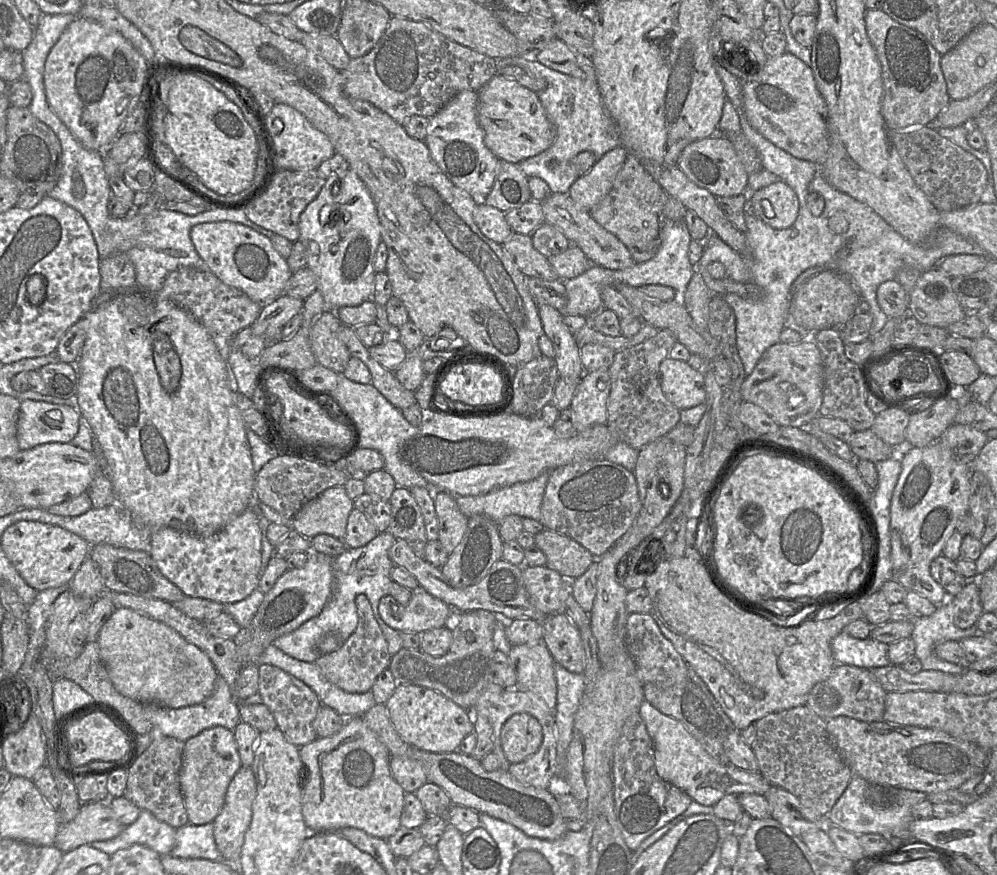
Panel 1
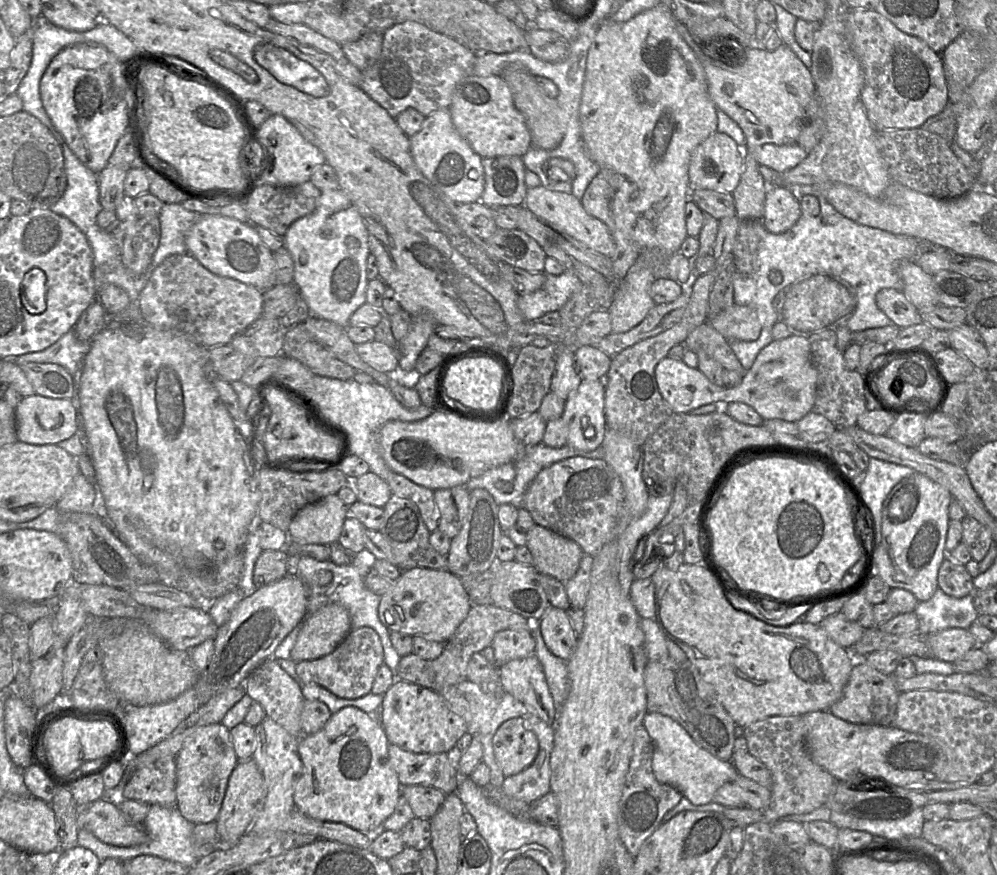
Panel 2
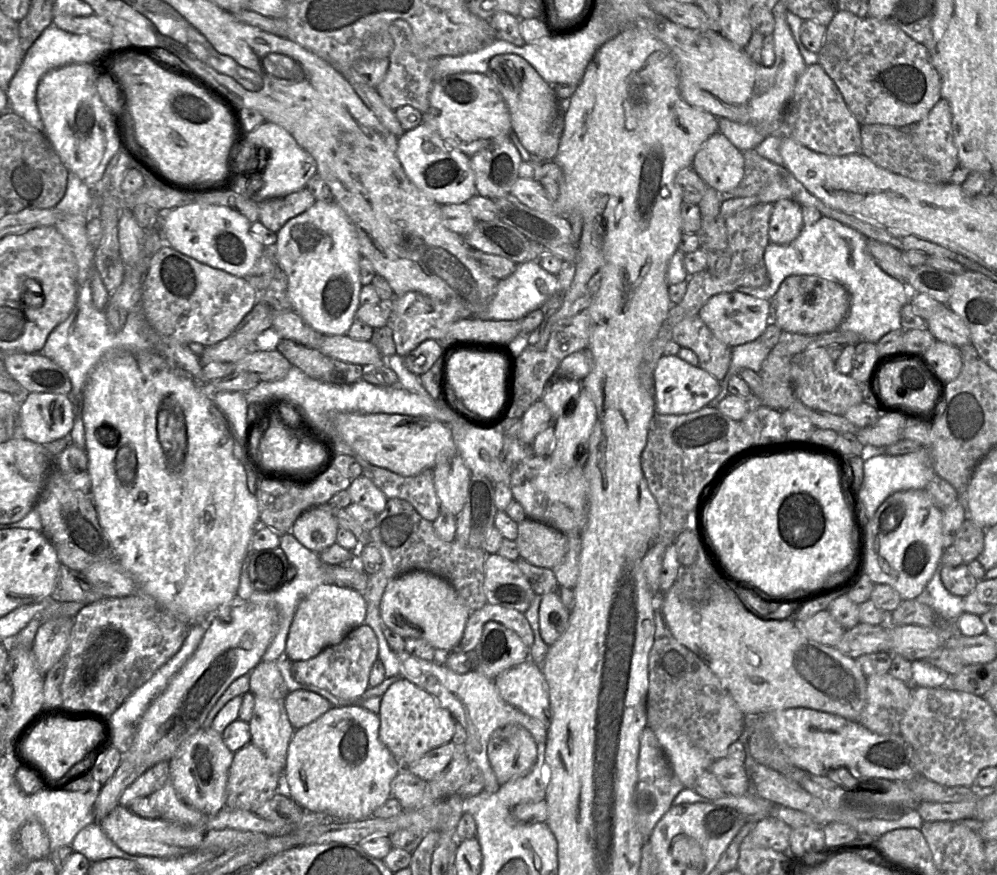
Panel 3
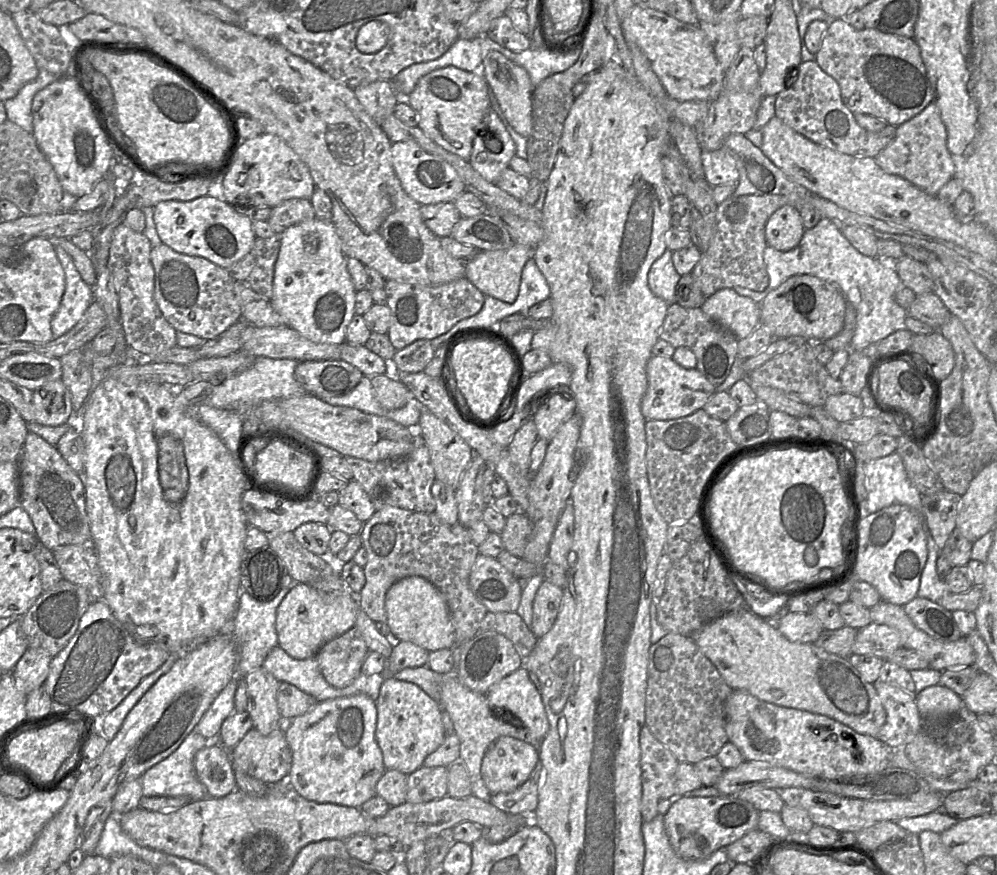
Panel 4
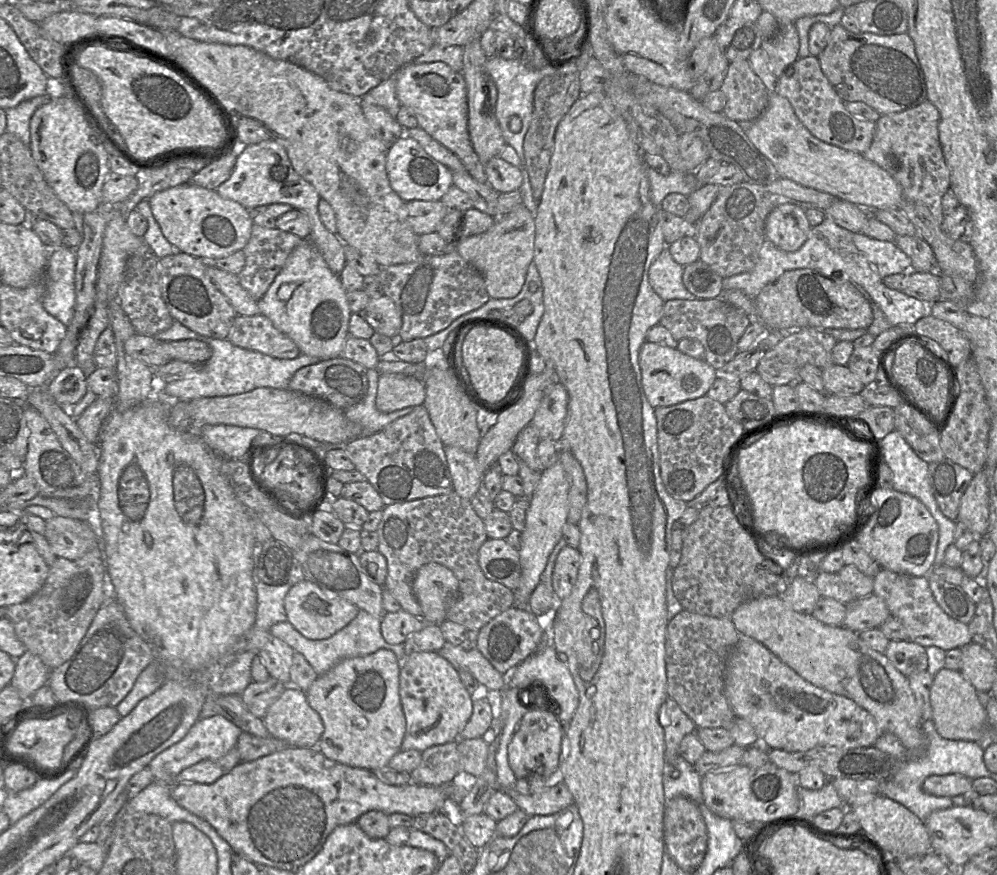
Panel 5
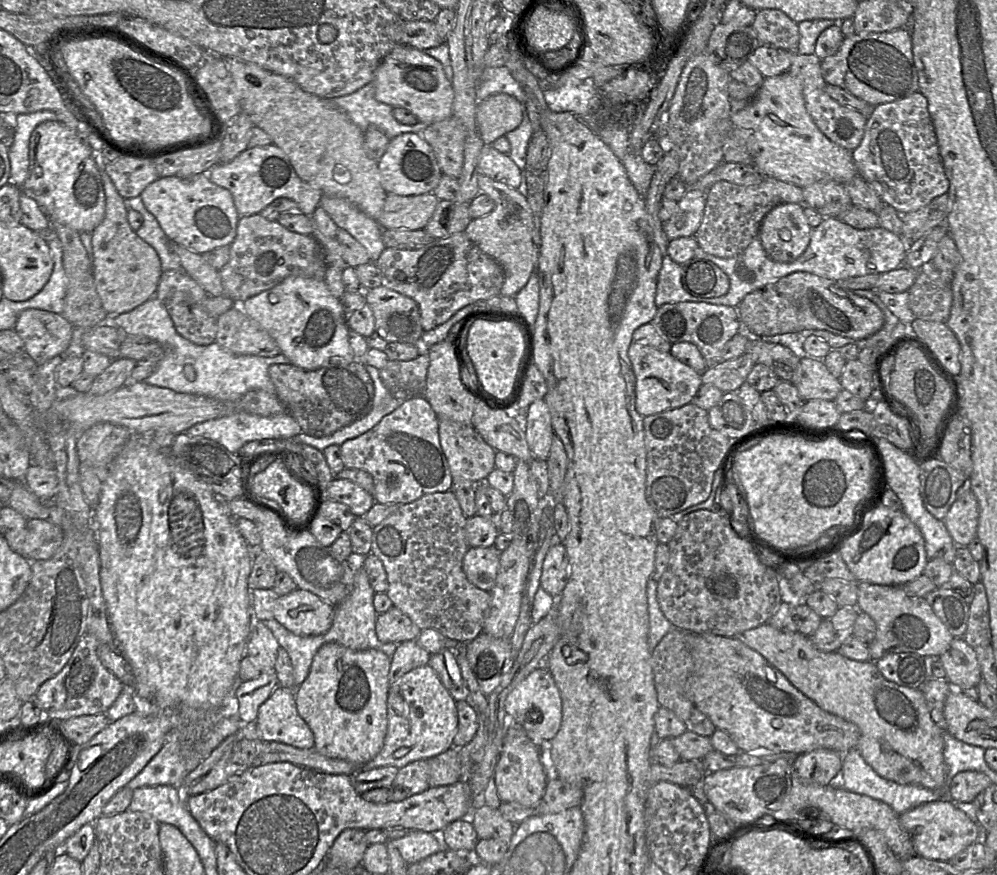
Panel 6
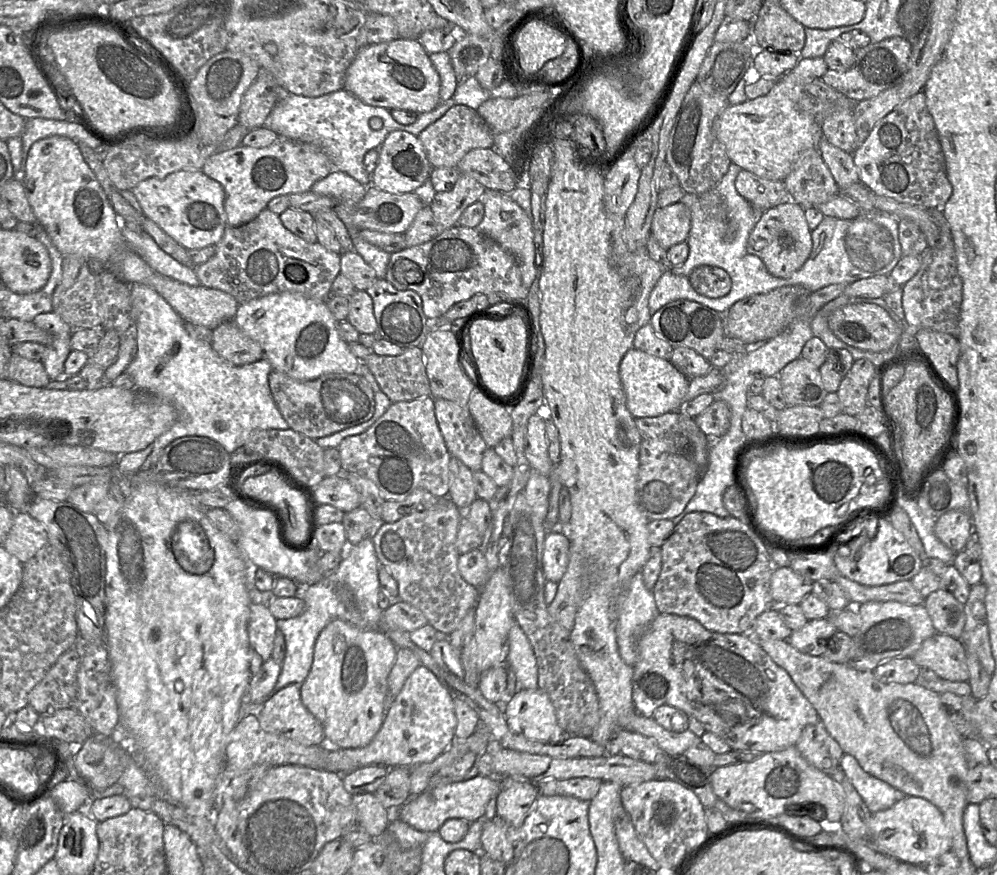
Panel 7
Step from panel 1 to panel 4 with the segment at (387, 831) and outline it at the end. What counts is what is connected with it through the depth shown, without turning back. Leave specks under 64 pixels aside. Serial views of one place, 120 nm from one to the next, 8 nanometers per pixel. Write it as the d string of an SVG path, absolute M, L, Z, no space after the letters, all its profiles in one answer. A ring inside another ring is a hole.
M356 694L317 702L308 712L285 722L283 732L291 749L292 761L287 781L303 798L316 803L360 808L376 796L376 785L386 768L376 742L377 710L375 701L365 694Z

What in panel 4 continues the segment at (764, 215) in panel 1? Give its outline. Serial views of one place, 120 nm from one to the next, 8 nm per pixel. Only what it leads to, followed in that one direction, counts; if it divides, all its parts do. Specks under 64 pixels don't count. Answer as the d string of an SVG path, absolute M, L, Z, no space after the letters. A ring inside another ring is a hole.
M785 205L775 211L765 225L767 245L780 252L796 248L804 233L800 211L791 205Z

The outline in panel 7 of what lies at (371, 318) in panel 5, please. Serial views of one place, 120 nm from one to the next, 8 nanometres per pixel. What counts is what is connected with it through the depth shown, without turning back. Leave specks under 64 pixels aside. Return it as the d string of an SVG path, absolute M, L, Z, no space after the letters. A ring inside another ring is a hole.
M376 279L366 292L373 301L373 313L377 323L376 332L380 339L395 344L402 349L421 348L427 334L430 331L430 320L422 309L422 300L412 290L397 290L385 279Z

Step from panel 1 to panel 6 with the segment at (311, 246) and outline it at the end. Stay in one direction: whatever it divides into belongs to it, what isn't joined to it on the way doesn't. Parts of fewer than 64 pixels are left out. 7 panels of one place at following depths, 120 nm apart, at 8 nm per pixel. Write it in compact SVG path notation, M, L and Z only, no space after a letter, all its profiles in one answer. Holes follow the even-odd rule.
M289 276L273 288L243 301L239 307L268 332L281 354L294 366L317 370L347 365L355 360L348 341L348 315L339 299L329 292L324 280Z

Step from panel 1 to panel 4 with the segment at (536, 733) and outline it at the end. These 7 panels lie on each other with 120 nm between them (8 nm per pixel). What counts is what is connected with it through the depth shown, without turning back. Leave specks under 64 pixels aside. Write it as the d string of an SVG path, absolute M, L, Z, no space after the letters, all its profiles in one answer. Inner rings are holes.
M500 737L487 748L481 777L491 795L509 793L529 779L538 762L538 750L530 743Z

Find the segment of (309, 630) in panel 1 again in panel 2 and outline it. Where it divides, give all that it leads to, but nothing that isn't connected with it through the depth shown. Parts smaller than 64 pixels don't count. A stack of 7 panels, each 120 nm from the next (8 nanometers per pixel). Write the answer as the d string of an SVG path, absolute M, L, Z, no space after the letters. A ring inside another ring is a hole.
M366 548L356 553L353 562L350 565L336 565L331 560L319 561L307 555L299 556L298 571L296 576L300 578L308 591L308 600L304 618L294 627L294 629L283 639L273 653L276 659L289 659L292 648L297 640L298 634L307 619L318 609L328 604L336 603L343 606L349 613L351 620L351 629L355 630L361 627L370 627L374 629L381 640L384 650L384 663L391 669L393 676L401 656L397 653L390 640L390 631L382 624L379 619L378 607L381 596L371 592L364 583L367 574L373 570L373 564L376 558ZM322 571L332 573L332 580L328 585L320 585L320 575Z

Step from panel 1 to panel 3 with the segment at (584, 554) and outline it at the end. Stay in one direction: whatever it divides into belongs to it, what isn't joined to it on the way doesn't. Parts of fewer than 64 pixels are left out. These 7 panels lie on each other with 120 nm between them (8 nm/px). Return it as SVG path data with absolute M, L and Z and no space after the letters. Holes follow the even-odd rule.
M528 517L517 523L517 526L518 536L515 542L521 559L524 559L534 566L549 569L553 569L563 561L568 549L568 539L565 534Z

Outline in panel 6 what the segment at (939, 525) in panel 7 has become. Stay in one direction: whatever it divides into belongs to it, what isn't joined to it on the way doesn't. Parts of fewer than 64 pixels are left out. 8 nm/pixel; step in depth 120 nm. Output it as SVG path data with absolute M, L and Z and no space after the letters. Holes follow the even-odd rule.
M970 490L963 493L952 504L942 520L957 548L968 547L977 537L979 506L974 493Z

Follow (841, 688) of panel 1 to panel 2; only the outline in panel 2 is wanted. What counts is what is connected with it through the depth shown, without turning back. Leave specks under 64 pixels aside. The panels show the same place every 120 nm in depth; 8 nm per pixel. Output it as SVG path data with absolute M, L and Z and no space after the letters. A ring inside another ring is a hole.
M859 659L855 661L842 697L828 711L854 724L893 726L899 694L890 675L883 674L867 665L864 659Z

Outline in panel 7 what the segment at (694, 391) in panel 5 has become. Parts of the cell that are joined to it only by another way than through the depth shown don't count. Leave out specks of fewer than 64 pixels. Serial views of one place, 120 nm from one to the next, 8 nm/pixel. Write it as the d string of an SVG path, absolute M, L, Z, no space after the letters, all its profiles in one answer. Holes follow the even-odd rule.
M634 347L623 356L619 375L626 397L626 407L634 418L658 417L679 410L690 382L670 360L658 358Z

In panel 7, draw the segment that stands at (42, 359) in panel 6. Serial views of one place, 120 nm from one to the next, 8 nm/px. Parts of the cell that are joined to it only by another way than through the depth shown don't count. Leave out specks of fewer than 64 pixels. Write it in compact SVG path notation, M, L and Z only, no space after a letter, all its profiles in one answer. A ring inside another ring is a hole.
M54 311L38 314L32 322L50 336L50 342L46 345L45 354L41 359L48 377L52 380L61 378L65 360L72 350L72 328Z

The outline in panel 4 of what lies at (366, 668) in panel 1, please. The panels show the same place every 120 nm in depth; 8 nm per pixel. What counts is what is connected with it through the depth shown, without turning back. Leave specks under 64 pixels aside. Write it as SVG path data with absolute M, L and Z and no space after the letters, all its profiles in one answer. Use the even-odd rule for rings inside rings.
M356 627L337 636L324 644L315 654L319 668L325 680L335 688L344 688L351 684L360 674L369 648Z

